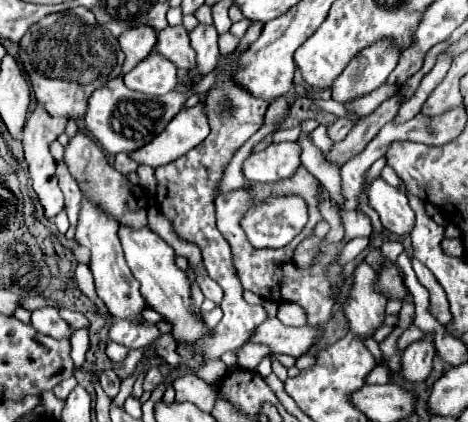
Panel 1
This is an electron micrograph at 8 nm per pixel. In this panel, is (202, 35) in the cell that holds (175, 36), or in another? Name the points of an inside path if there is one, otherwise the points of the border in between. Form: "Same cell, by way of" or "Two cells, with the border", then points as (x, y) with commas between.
Two cells, with the border (189, 34), (191, 46), (194, 48), (194, 51), (196, 51), (197, 61), (197, 67), (189, 71)

